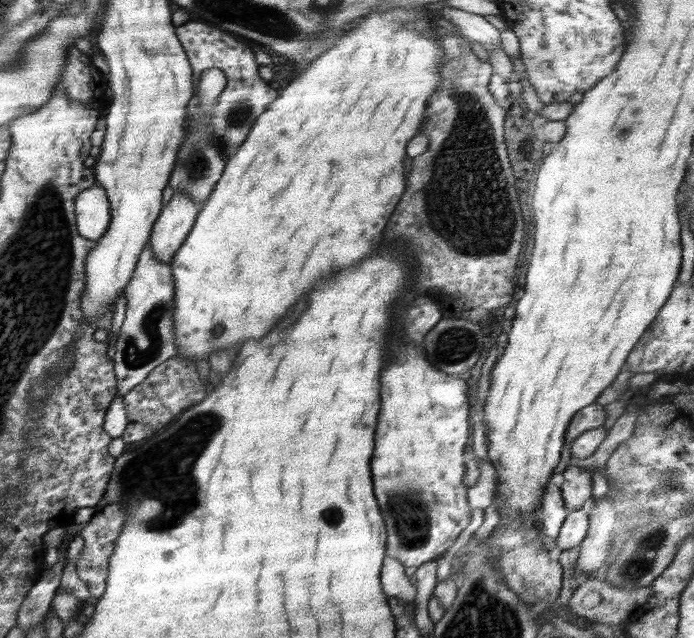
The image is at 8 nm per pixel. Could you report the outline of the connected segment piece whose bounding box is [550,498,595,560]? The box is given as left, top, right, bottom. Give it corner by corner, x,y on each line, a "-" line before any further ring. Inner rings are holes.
591,498
586,500
586,503
581,508
575,510
575,512
569,512
556,539
556,548
550,552
553,559
559,560
559,555
563,550
579,546
584,537
587,536
589,513
594,504
595,500

